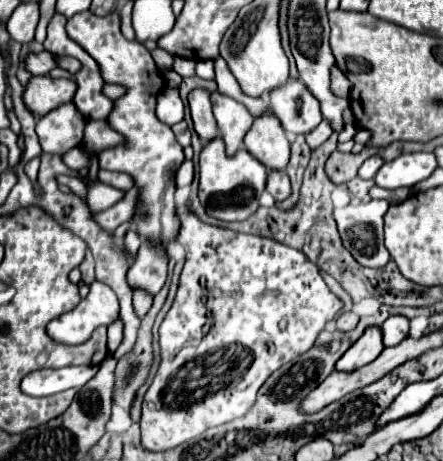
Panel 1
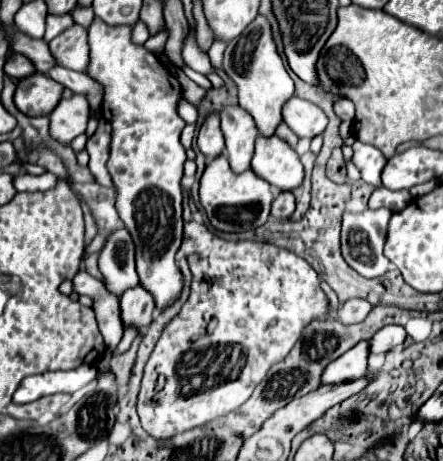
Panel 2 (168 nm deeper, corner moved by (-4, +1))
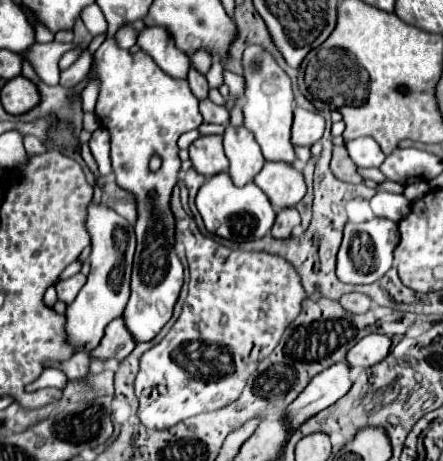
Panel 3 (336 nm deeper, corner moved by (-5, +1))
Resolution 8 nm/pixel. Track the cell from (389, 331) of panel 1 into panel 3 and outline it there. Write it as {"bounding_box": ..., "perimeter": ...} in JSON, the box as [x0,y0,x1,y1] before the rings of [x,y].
{"bounding_box":[346,333,392,367],"perimeter":[[[372,333],[366,335],[362,341],[358,341],[346,355],[346,361],[350,363],[350,367],[372,367],[378,361],[382,361],[392,347],[392,337],[388,335],[380,335],[380,333]]]}

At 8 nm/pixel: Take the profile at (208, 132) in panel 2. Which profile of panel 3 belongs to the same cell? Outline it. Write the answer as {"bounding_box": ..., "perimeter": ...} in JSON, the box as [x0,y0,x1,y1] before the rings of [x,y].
{"bounding_box":[190,135,228,177],"perimeter":[[[202,135],[190,145],[192,167],[204,177],[212,177],[228,169],[228,161],[222,149],[222,135]]]}

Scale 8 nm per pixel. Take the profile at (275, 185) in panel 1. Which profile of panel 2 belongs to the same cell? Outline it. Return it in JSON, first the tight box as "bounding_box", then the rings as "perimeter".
{"bounding_box":[271,193,295,219],"perimeter":[[[279,193],[273,201],[273,207],[271,207],[271,215],[275,219],[289,219],[295,211],[295,197],[293,193]]]}

